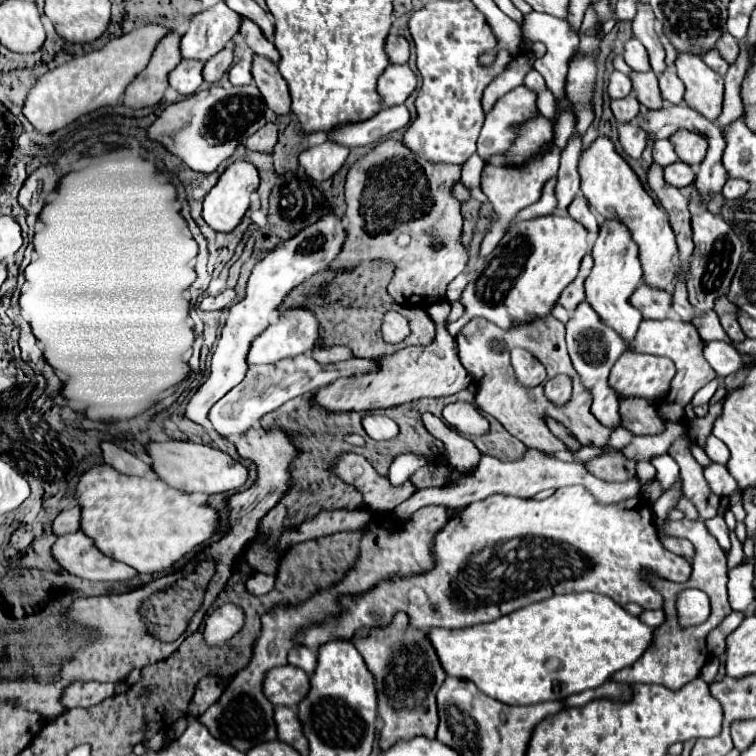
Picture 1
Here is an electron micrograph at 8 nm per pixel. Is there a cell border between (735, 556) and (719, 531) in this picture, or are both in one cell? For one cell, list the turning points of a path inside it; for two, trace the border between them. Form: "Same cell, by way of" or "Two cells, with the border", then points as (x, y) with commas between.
Two cells, with the border (726, 553), (730, 551), (732, 546), (730, 540), (730, 532)

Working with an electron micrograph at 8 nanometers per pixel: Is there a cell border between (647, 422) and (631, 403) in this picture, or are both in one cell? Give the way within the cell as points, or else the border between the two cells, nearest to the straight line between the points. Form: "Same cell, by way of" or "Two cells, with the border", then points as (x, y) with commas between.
Same cell, by way of (640, 413)

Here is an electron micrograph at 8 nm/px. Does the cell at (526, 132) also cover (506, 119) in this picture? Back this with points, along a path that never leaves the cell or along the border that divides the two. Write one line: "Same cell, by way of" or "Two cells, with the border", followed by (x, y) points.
Two cells, with the border (486, 162), (493, 155), (507, 151), (511, 143), (516, 139), (516, 126), (534, 117), (538, 110)

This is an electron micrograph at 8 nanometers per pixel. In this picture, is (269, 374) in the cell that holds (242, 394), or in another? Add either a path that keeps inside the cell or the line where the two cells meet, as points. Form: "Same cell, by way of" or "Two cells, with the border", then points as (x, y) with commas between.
Same cell, by way of (258, 390)

